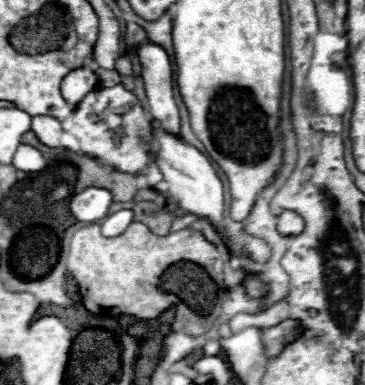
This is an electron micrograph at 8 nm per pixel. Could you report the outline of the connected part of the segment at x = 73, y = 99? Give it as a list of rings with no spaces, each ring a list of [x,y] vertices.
[[[77,68],[69,72],[61,82],[61,94],[67,104],[77,106],[93,88],[97,86],[97,76],[89,68]]]

